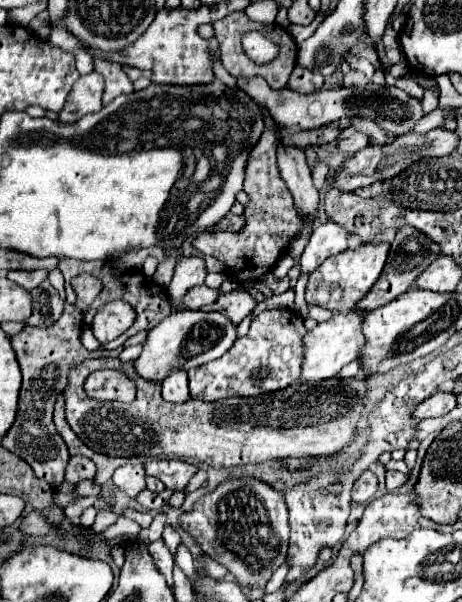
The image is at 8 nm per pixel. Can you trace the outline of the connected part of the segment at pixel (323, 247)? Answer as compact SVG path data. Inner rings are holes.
M334 222L318 226L300 258L300 274L312 274L326 258L344 252L348 248L348 236L350 234L340 230L340 226L334 226Z

